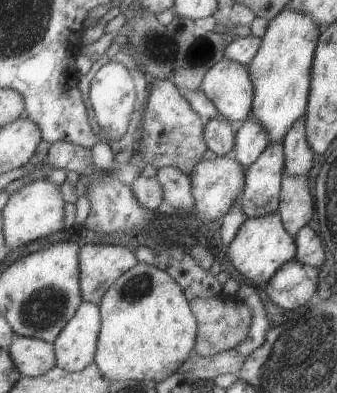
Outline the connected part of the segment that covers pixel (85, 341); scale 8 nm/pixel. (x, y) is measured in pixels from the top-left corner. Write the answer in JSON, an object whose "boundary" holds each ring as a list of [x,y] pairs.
{"boundary":[[[80,302],[74,315],[53,341],[55,365],[67,372],[77,372],[92,363],[99,325],[99,306]]]}

